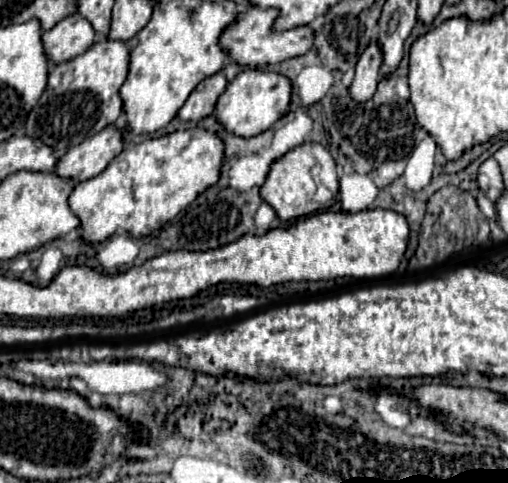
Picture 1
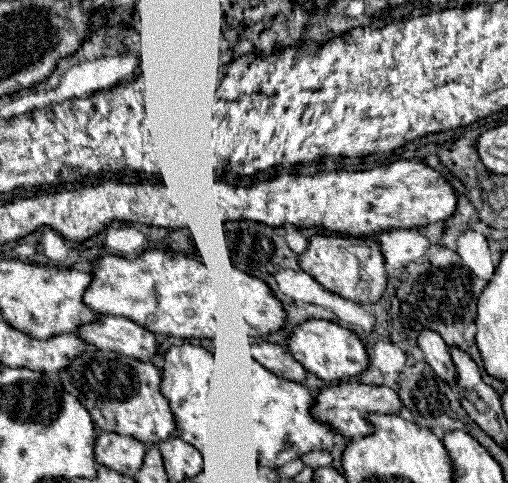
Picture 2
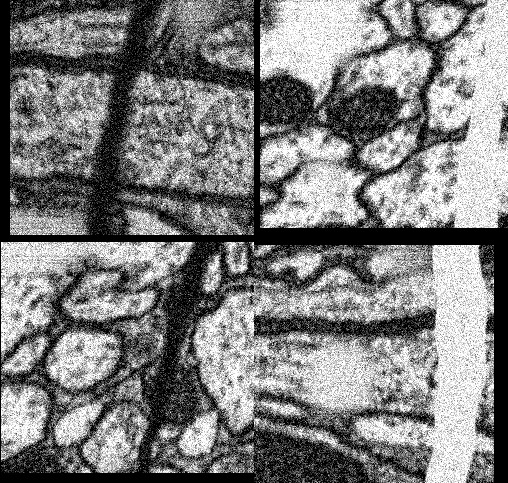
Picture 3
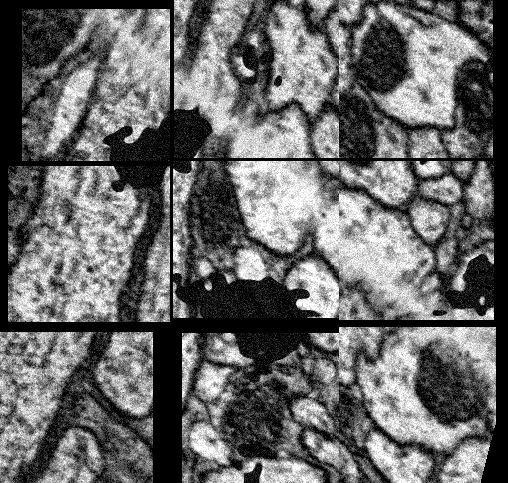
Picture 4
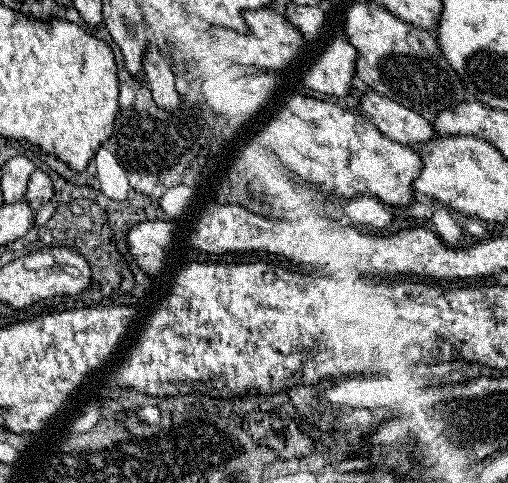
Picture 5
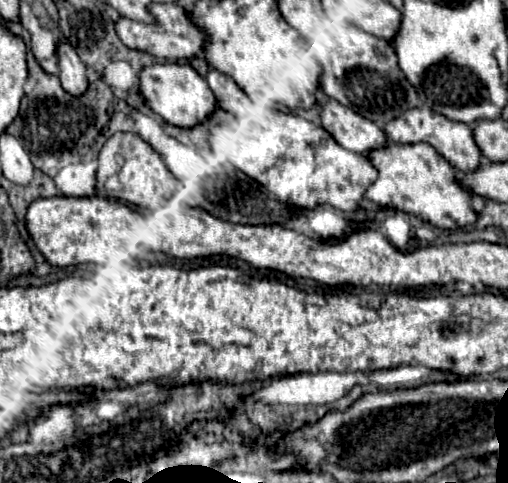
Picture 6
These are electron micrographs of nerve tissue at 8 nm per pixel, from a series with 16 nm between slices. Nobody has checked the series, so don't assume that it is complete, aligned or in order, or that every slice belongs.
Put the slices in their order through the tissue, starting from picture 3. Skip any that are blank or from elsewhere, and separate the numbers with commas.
3, 4, 6, 2, 1, 5

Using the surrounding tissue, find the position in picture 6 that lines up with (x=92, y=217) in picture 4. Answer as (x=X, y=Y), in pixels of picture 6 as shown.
(x=204, y=320)

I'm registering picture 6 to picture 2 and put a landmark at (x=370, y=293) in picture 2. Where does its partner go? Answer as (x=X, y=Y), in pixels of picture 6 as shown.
(x=121, y=141)

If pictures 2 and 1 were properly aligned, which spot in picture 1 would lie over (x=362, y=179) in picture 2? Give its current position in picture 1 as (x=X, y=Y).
(x=343, y=268)

